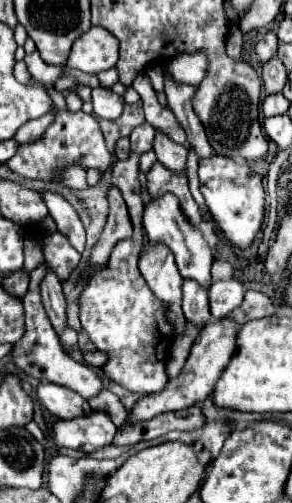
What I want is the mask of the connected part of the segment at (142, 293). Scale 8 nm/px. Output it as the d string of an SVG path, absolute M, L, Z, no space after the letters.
M148 122L136 126L130 134L130 158L116 162L112 168L112 184L122 192L128 212L134 224L134 234L128 240L120 240L114 250L108 266L96 270L80 294L80 322L84 332L92 338L98 350L108 352L108 364L102 366L104 374L120 384L122 388L138 394L162 392L166 388L166 354L168 346L174 342L172 328L166 320L164 304L148 290L140 270L138 256L142 248L142 200L140 200L140 182L138 182L138 156L146 150L152 150L156 130Z

